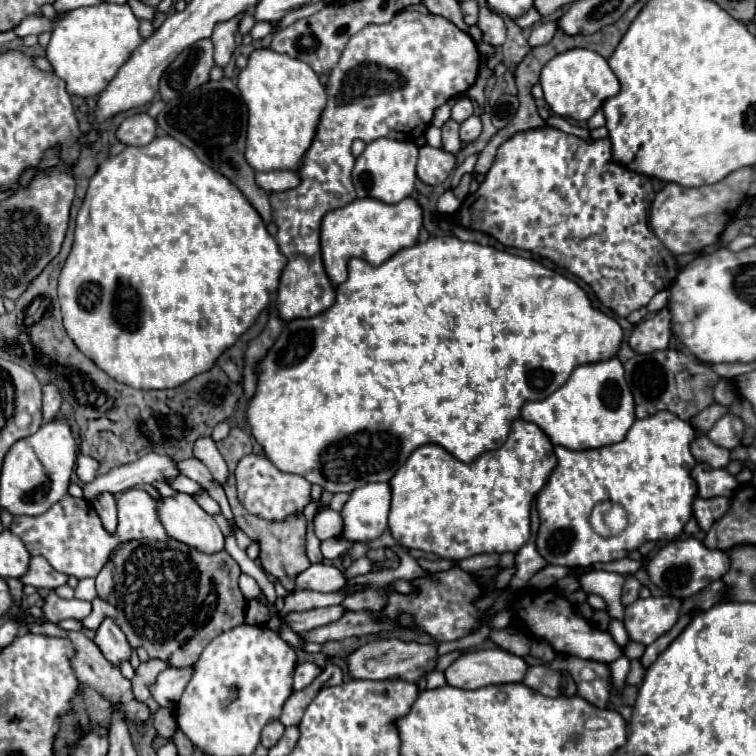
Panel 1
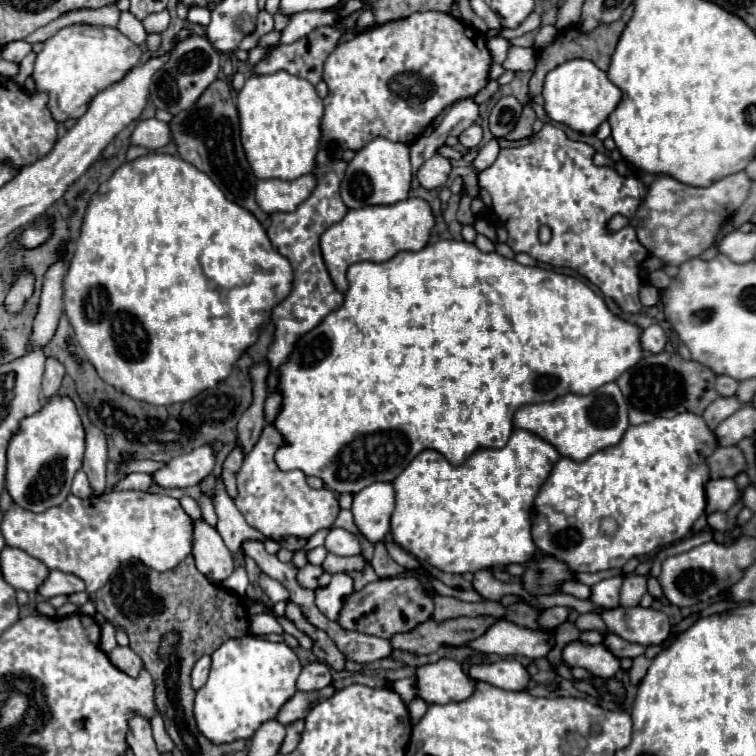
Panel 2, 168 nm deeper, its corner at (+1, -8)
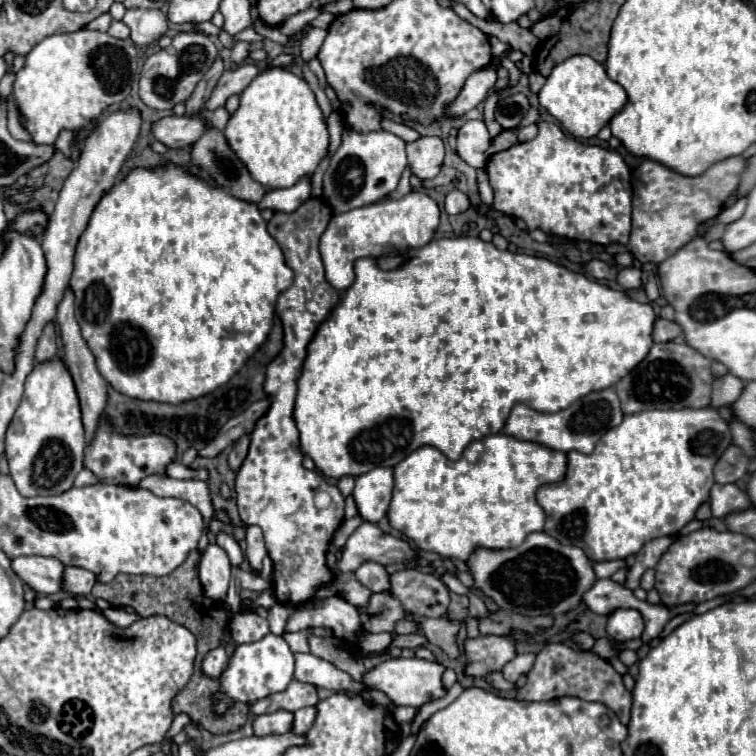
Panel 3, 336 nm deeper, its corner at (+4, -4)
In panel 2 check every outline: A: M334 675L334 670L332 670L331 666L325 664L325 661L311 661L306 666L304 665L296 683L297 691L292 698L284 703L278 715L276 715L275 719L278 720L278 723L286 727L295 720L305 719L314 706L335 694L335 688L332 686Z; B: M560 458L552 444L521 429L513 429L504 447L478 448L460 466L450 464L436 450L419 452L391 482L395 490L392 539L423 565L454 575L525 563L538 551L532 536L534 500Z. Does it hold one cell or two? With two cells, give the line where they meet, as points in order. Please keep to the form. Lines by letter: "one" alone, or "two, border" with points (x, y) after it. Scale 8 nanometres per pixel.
A: two, border (331, 685), (320, 690), (297, 691)
B: one

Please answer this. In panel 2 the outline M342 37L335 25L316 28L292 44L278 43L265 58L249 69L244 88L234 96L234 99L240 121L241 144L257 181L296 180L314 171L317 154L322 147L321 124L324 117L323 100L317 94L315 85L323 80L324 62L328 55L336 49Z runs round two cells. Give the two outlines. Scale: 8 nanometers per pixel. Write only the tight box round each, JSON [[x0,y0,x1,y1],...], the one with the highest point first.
[[249,25,342,85],[234,70,323,180]]

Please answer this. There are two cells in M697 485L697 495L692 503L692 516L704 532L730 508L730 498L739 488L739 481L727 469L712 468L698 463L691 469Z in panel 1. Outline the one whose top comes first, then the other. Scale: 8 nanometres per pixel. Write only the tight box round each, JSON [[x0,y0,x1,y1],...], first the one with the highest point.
[[691,463,739,498],[692,496,730,532]]

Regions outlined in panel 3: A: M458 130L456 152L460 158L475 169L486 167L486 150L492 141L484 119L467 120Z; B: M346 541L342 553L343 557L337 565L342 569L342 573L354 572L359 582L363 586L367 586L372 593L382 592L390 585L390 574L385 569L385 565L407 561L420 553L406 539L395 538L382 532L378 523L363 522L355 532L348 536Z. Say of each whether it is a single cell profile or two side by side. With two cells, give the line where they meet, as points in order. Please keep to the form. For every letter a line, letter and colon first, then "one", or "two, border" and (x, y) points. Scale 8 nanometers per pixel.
A: one
B: two, border (384, 565), (374, 561), (367, 561), (353, 571)

